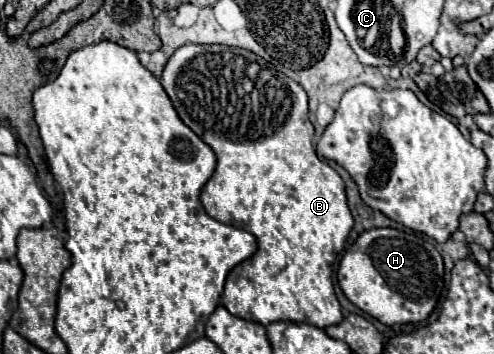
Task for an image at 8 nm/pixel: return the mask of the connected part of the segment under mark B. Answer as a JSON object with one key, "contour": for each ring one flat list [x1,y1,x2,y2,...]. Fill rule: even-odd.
{"contour":[[192,43,182,45,168,59,160,83,182,123,216,153,216,171,200,195,206,213,222,223,242,227,258,241,256,255,236,265,226,277,222,305,232,315,262,325,296,321,326,329,340,323,342,307,332,285,332,263,342,251,354,219,346,203,342,177,328,163,320,161,314,151,314,127,308,119,304,89,246,49]]}

